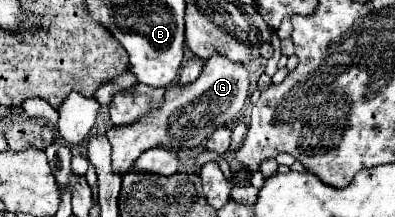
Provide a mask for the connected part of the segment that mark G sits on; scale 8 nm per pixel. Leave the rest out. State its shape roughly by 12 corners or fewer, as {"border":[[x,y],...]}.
{"border":[[206,60],[162,106],[112,126],[112,166],[124,174],[154,146],[196,148],[248,98],[244,64]]}

